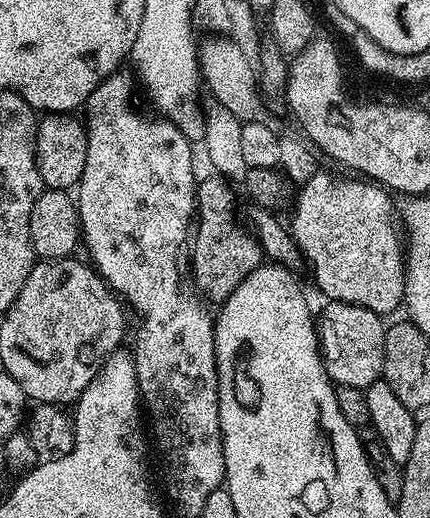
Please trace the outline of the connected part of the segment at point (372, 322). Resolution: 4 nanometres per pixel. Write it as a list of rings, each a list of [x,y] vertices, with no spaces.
[[[333,301],[326,304],[322,317],[316,320],[318,347],[322,349],[322,361],[335,385],[367,388],[382,375],[384,366],[384,338],[387,325],[383,317],[360,304]]]

